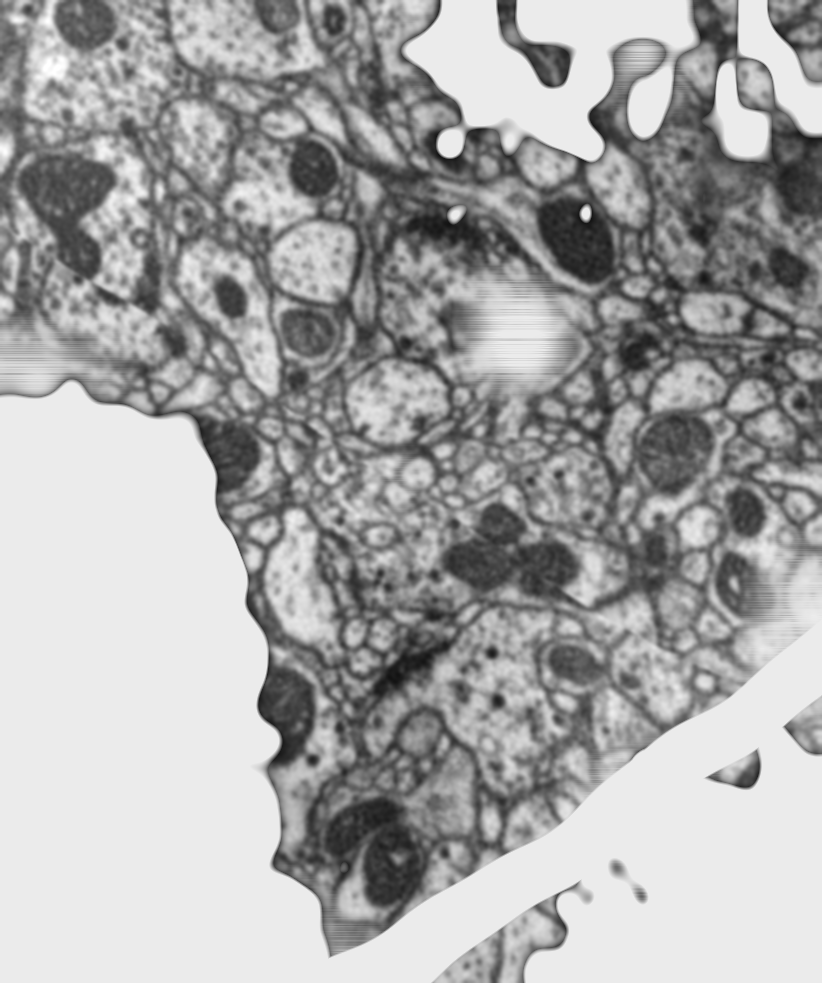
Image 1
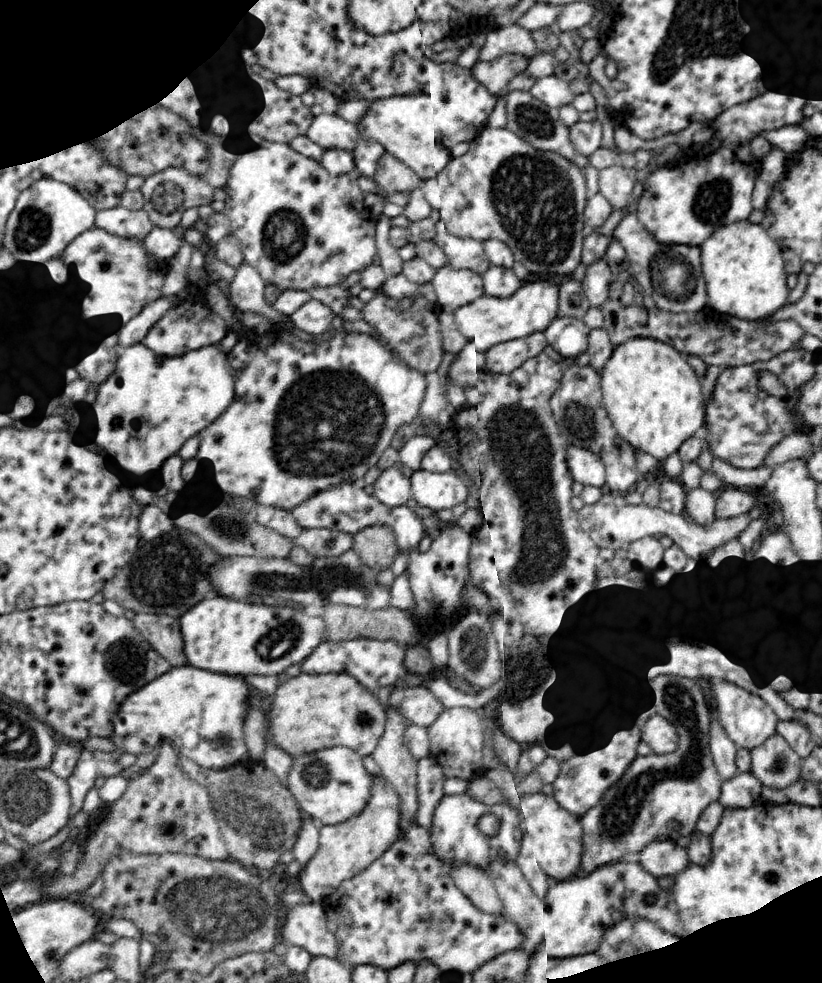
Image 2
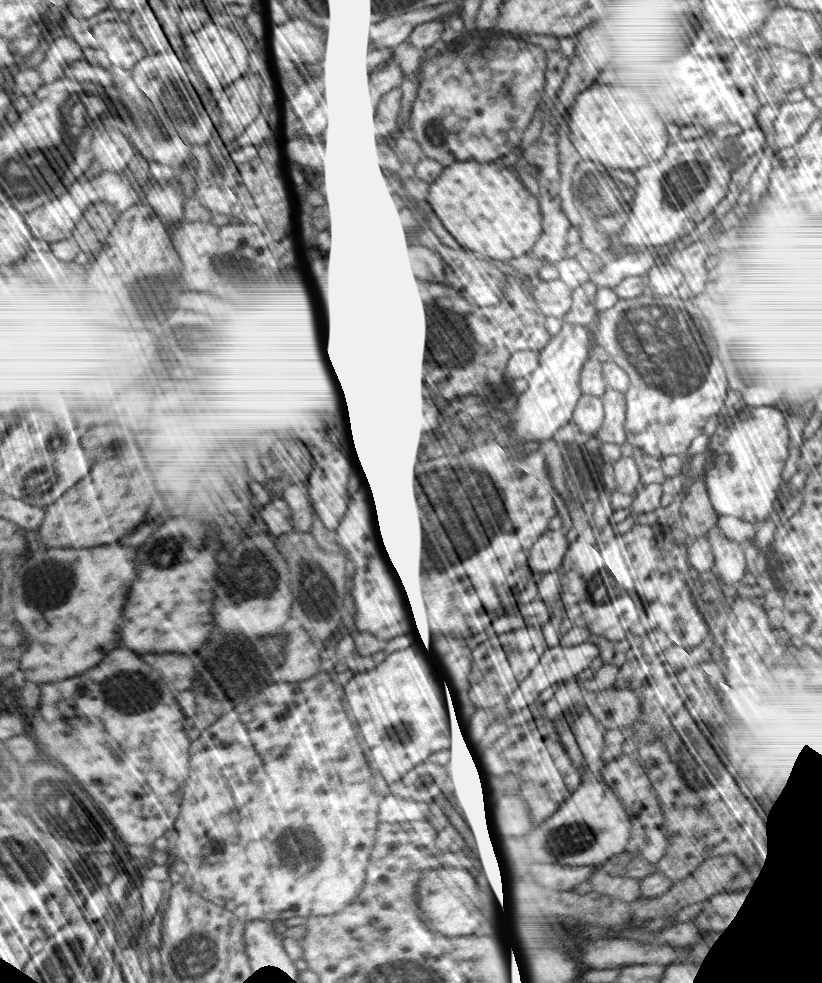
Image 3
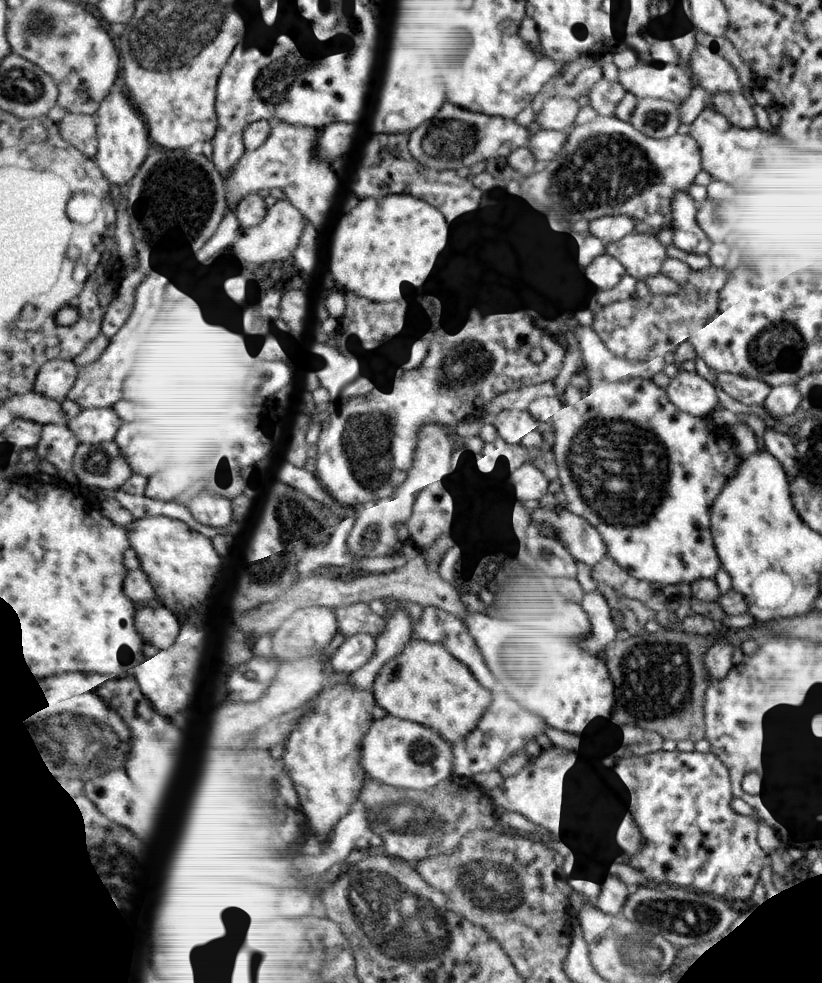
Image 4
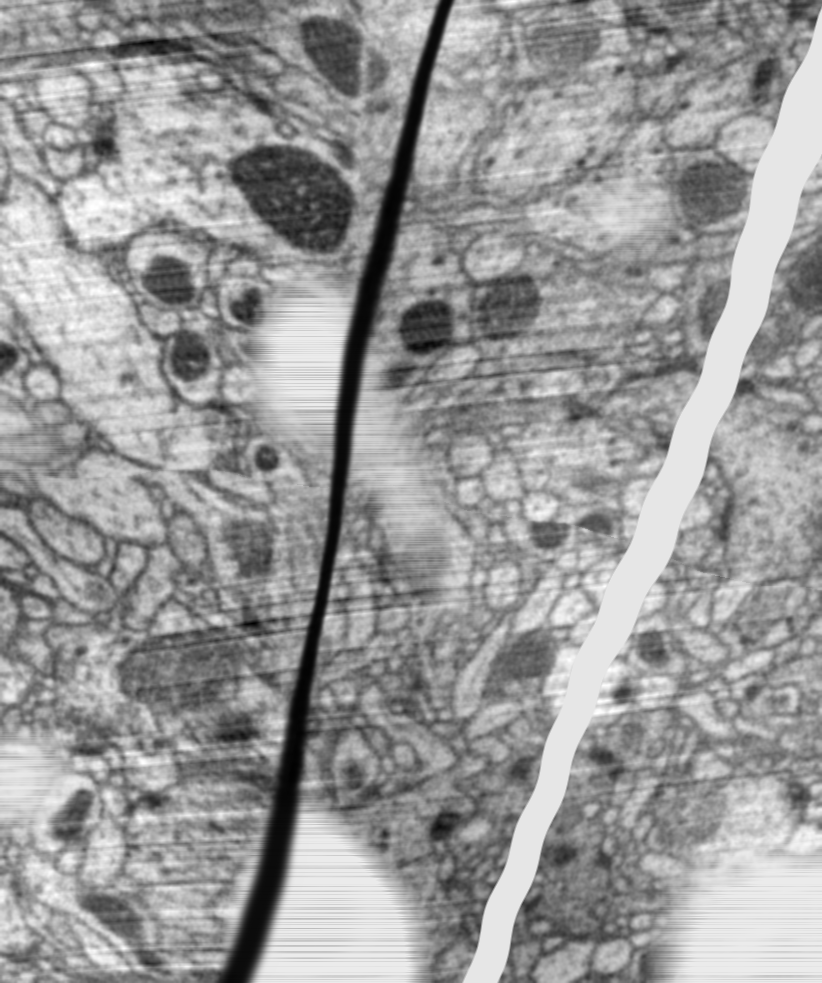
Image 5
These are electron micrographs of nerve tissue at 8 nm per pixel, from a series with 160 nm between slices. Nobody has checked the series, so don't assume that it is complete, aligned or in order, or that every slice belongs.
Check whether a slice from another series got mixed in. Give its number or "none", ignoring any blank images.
5

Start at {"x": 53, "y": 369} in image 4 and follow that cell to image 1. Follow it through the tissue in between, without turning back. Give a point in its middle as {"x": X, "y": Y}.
{"x": 763, "y": 324}

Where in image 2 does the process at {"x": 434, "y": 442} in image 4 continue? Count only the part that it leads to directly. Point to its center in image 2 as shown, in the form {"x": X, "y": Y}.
{"x": 474, "y": 654}

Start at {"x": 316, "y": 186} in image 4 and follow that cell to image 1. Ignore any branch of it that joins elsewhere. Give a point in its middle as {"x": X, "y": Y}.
{"x": 237, "y": 13}

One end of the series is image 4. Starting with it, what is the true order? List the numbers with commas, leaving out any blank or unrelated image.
4, 2, 3, 1

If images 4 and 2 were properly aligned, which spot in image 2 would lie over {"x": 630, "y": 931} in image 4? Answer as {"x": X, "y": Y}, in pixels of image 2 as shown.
{"x": 43, "y": 782}

